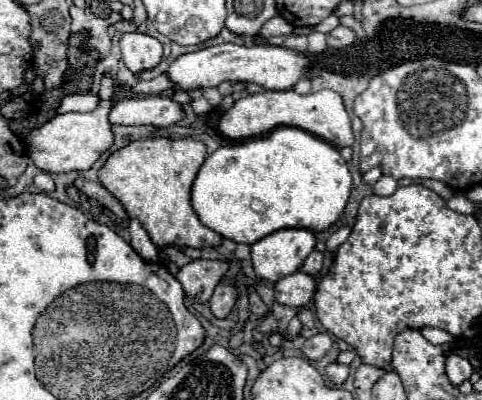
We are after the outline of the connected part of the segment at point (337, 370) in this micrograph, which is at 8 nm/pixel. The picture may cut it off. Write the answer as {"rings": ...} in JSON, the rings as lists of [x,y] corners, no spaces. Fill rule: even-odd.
{"rings":[[[331,364],[331,366],[327,366],[325,372],[327,372],[329,380],[333,380],[335,384],[343,384],[345,378],[347,378],[347,374],[349,374],[349,366],[343,366],[343,364]]]}

